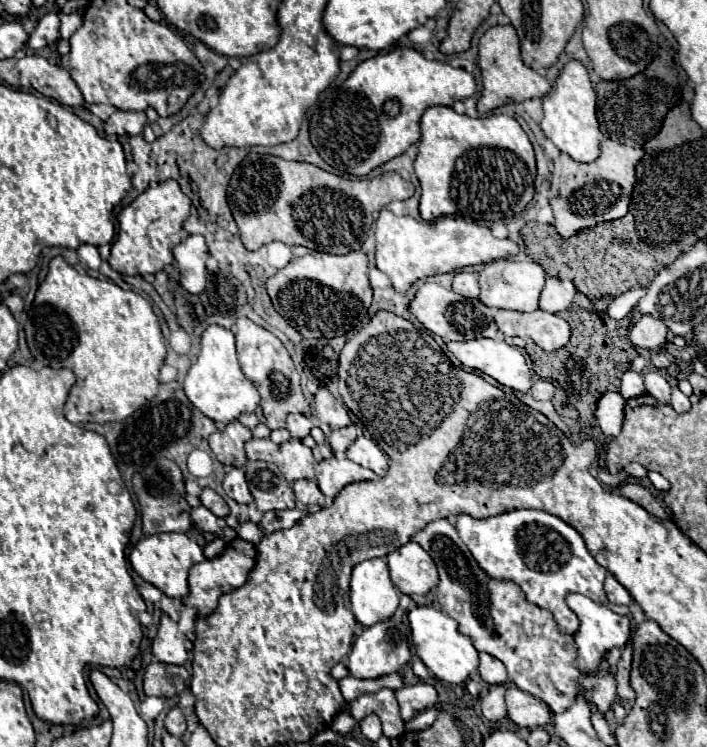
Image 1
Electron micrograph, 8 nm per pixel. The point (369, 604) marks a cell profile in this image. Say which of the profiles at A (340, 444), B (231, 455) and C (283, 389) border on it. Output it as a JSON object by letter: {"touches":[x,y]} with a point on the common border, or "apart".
{"A":"apart","B":"apart","C":"apart"}

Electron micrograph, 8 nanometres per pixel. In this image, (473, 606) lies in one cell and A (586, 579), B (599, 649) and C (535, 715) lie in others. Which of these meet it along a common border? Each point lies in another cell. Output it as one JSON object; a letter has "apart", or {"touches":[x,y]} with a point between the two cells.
{"A":{"touches":[511,582]},"B":{"touches":[576,657]},"C":{"touches":[532,695]}}

